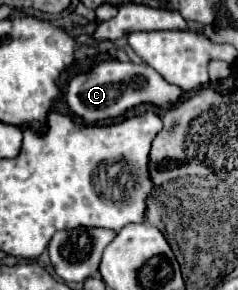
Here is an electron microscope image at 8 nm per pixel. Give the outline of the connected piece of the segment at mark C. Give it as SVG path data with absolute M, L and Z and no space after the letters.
M103 61L99 63L95 69L91 69L89 73L81 73L77 77L71 79L69 87L67 87L67 105L71 107L71 111L79 117L83 117L87 123L97 123L109 117L117 117L123 111L141 105L141 103L149 103L161 109L167 107L175 107L179 103L183 95L183 89L177 89L177 85L169 85L169 81L165 81L153 67L149 67L147 63L133 63L133 61Z

